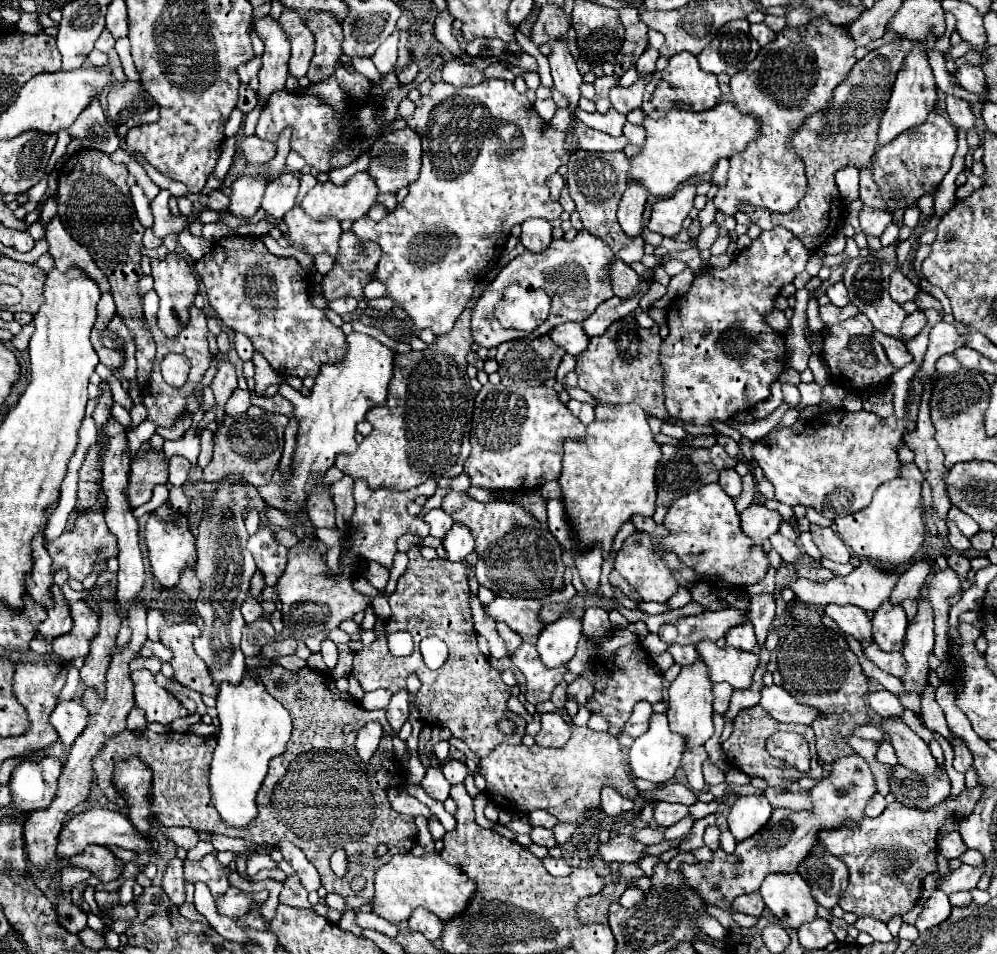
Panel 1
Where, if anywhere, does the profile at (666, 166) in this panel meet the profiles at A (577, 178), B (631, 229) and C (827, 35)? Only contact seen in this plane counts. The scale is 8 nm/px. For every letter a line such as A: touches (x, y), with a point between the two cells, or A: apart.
A: touches (627, 170)
B: touches (642, 186)
C: touches (747, 115)

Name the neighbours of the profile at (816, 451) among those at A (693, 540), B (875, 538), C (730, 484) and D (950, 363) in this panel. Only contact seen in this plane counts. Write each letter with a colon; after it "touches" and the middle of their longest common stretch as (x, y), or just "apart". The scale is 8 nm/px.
A: apart
B: touches (870, 501)
C: apart
D: touches (938, 359)

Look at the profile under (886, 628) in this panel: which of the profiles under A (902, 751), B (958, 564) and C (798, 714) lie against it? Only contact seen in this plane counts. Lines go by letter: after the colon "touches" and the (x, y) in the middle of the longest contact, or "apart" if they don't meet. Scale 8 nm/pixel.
A: apart
B: apart
C: apart

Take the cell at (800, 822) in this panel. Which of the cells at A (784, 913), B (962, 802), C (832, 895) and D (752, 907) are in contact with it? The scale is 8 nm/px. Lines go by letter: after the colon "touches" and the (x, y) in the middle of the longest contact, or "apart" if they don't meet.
A: touches (773, 872)
B: touches (837, 827)
C: touches (803, 860)
D: touches (740, 895)

